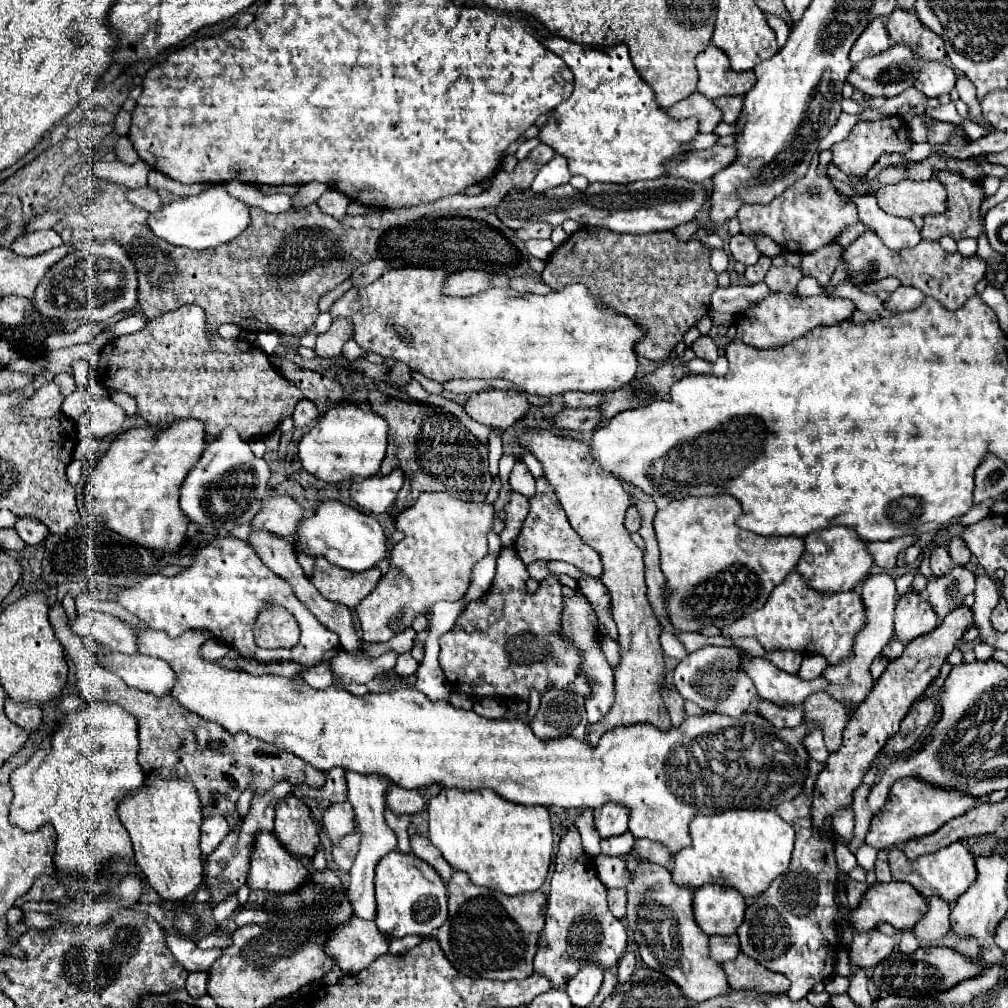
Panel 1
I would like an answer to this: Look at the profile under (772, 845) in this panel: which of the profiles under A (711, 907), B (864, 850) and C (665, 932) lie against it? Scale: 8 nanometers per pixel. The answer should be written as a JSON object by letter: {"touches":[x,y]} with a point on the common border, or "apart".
{"A":{"touches":[723,885]},"B":"apart","C":{"touches":[677,881]}}

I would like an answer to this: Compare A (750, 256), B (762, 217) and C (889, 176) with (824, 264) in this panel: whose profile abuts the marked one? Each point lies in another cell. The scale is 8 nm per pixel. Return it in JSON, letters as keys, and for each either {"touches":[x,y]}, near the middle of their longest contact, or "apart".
{"A":"apart","B":{"touches":[819,247]},"C":"apart"}

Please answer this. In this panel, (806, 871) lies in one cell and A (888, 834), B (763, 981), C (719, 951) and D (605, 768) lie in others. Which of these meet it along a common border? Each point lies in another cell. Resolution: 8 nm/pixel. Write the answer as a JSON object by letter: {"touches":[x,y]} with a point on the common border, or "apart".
{"A":"apart","B":{"touches":[767,968]},"C":{"touches":[738,941]},"D":{"touches":[801,791]}}

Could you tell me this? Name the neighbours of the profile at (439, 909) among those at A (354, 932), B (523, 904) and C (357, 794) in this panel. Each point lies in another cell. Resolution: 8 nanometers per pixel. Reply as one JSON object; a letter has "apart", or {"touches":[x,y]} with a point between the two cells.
{"A":{"touches":[381,930]},"B":{"touches":[448,909]},"C":{"touches":[374,882]}}

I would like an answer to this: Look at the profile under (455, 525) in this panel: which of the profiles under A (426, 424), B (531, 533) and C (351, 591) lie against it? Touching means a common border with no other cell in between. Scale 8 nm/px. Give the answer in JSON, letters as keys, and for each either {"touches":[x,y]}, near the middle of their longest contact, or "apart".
{"A":{"touches":[433,490]},"B":"apart","C":{"touches":[369,593]}}

